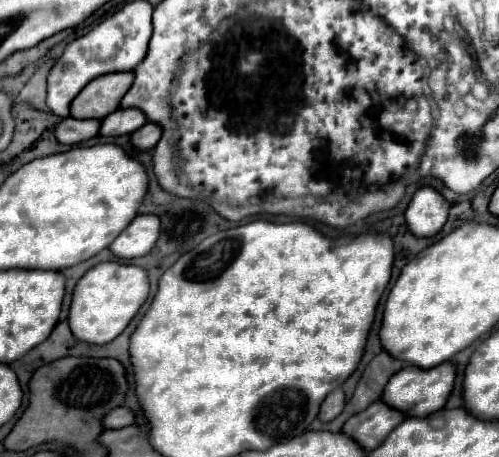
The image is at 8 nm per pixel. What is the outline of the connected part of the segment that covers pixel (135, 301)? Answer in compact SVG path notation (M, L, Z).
M99 263L91 267L75 285L73 301L69 309L69 327L79 341L105 345L113 341L129 321L135 317L139 307L149 295L147 271L137 265L119 265L119 263Z

